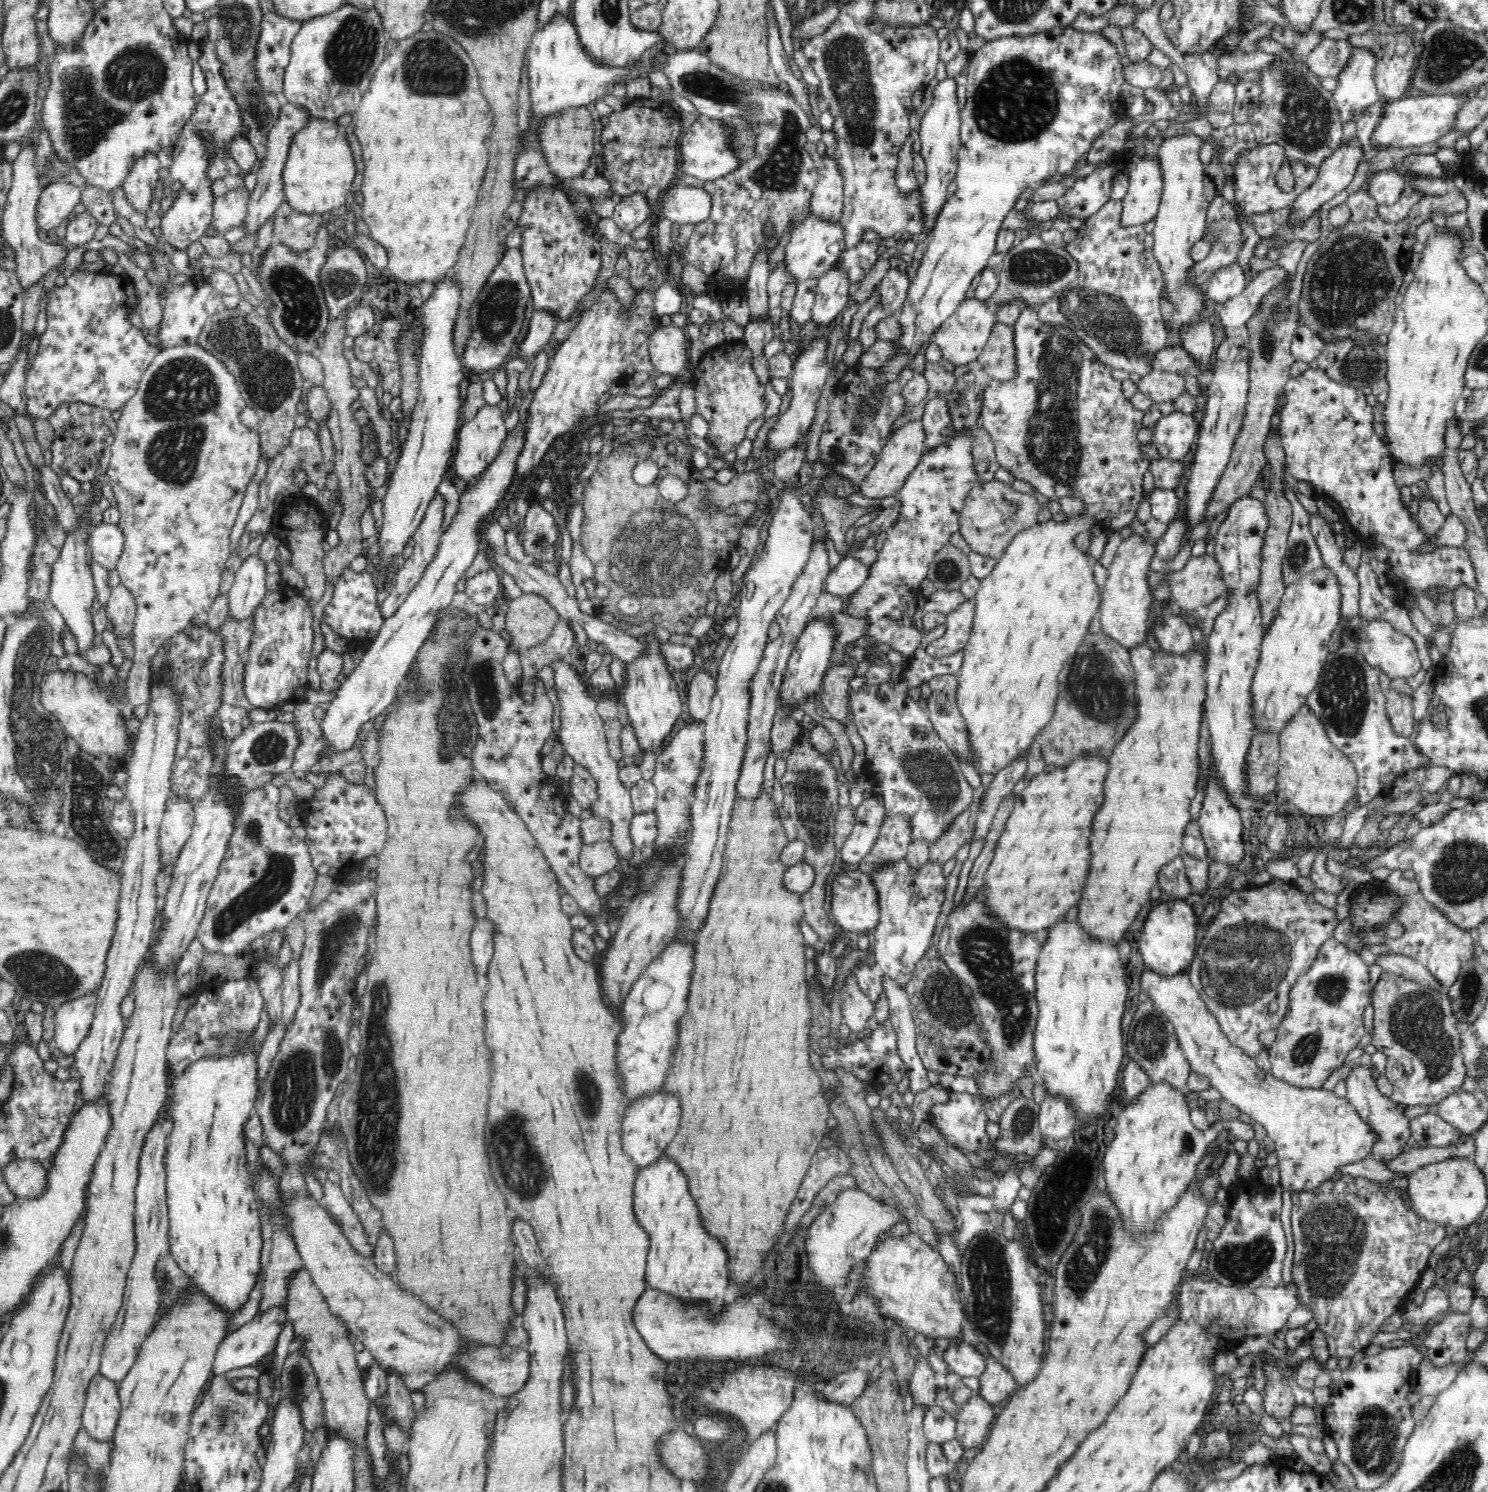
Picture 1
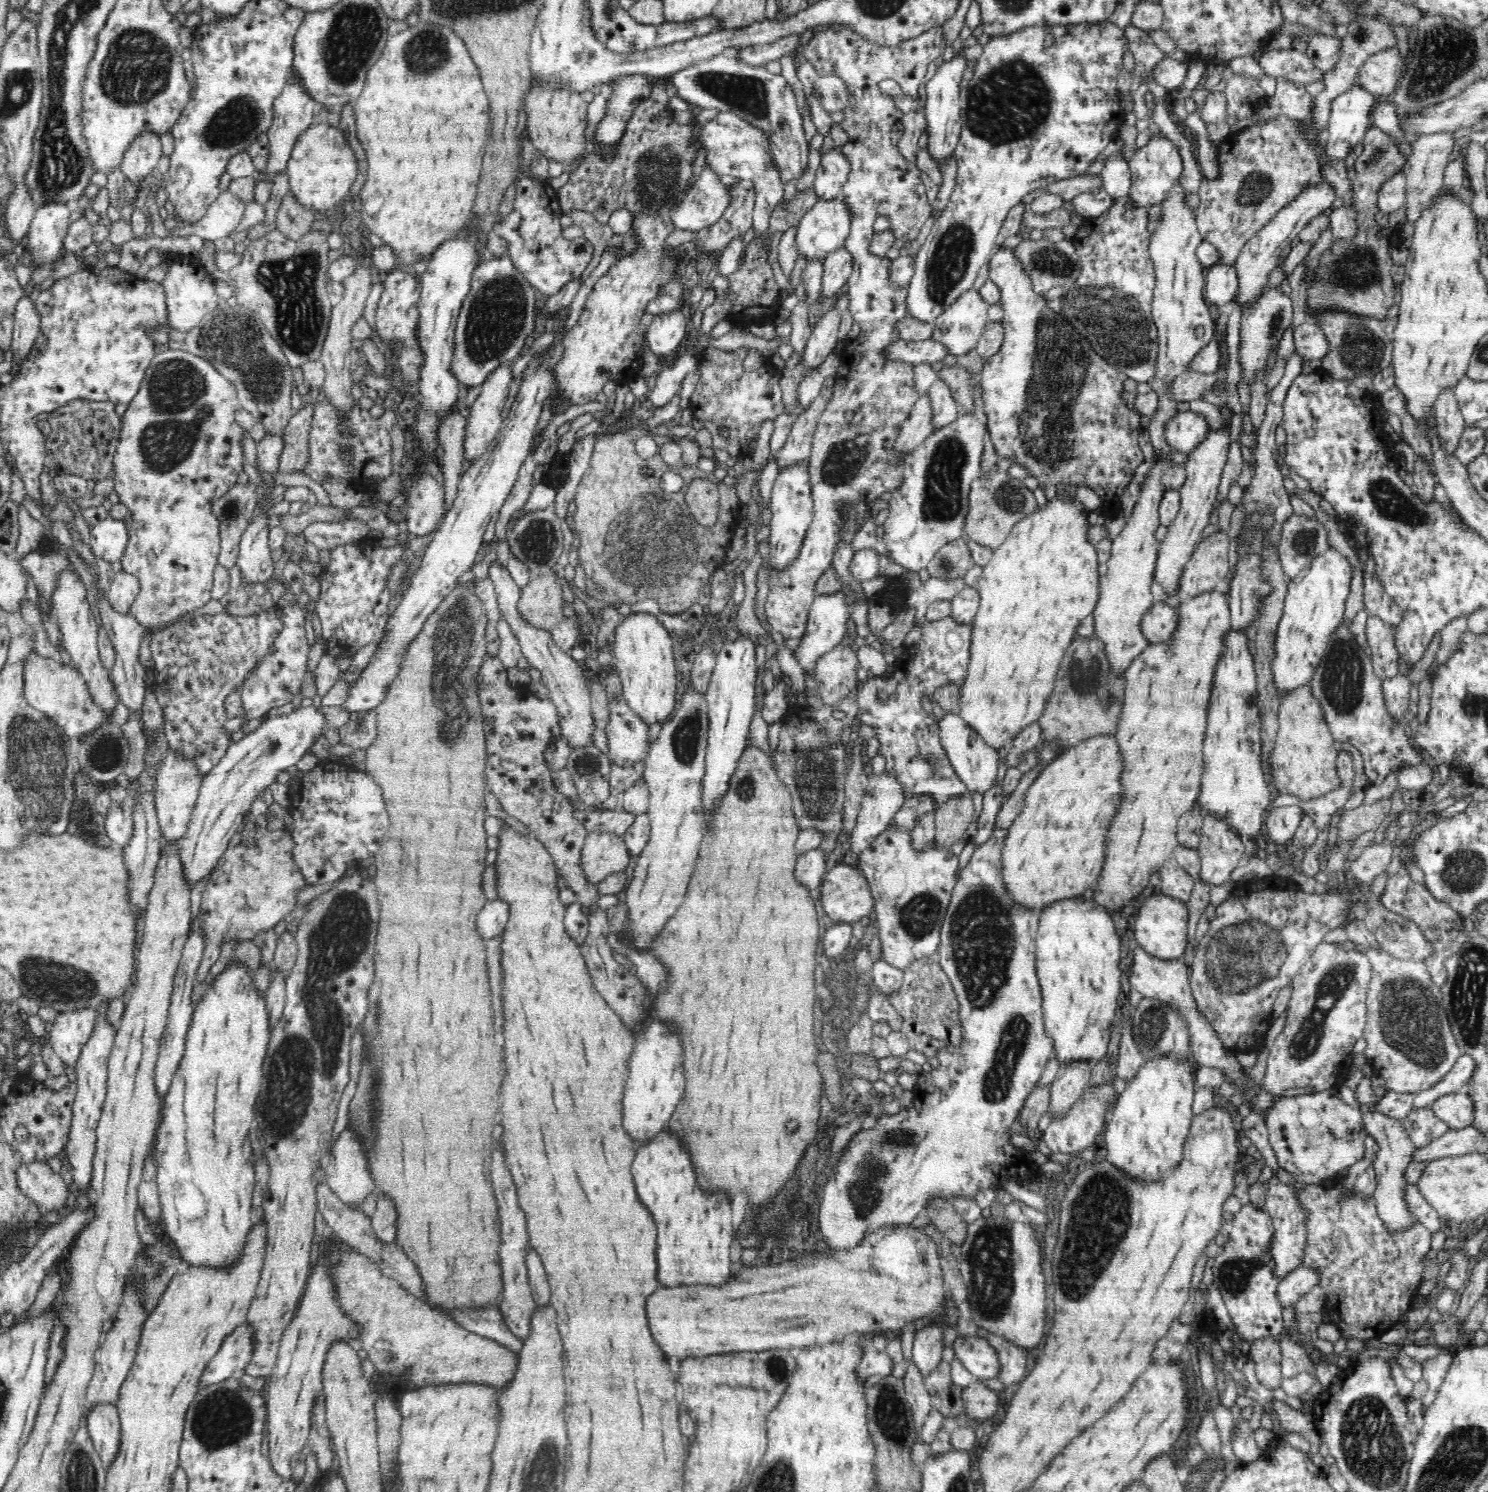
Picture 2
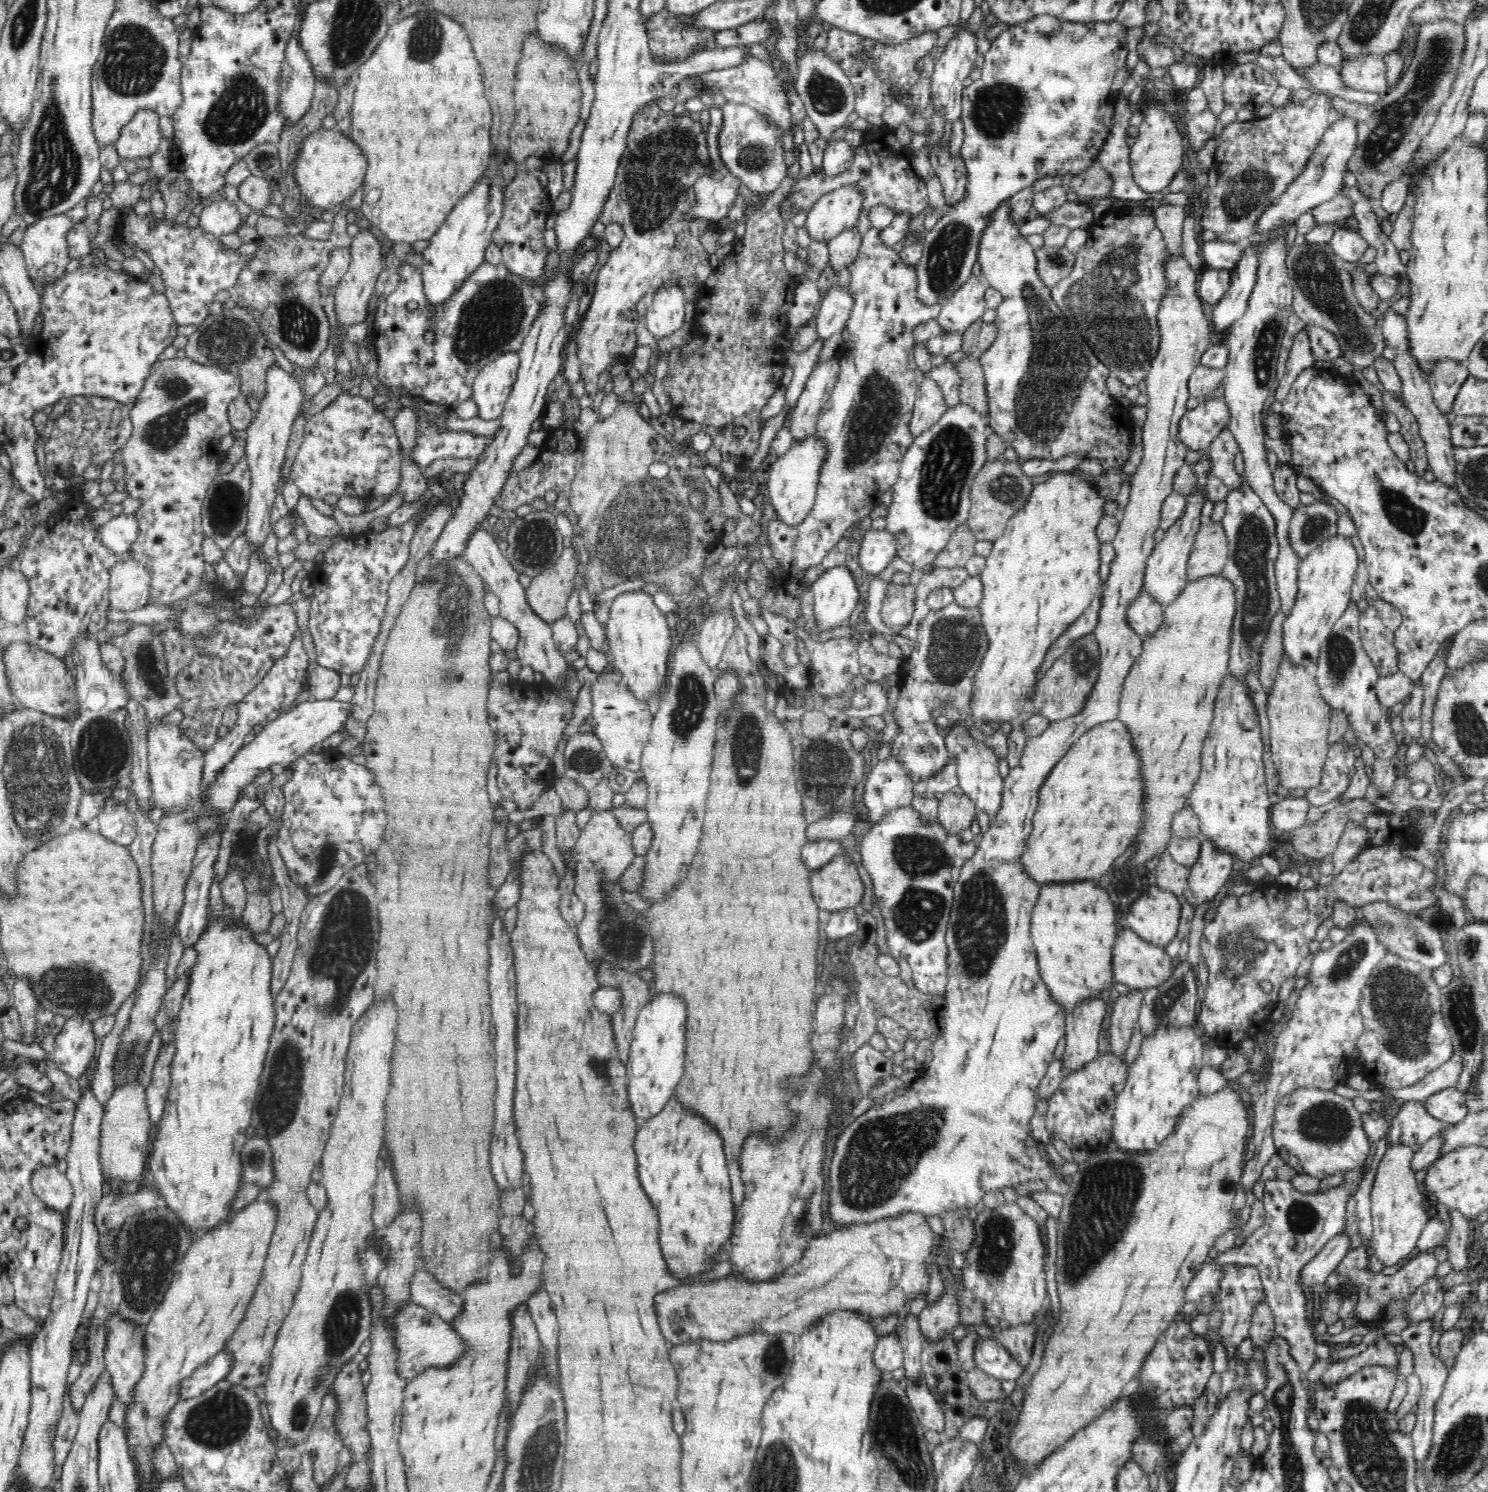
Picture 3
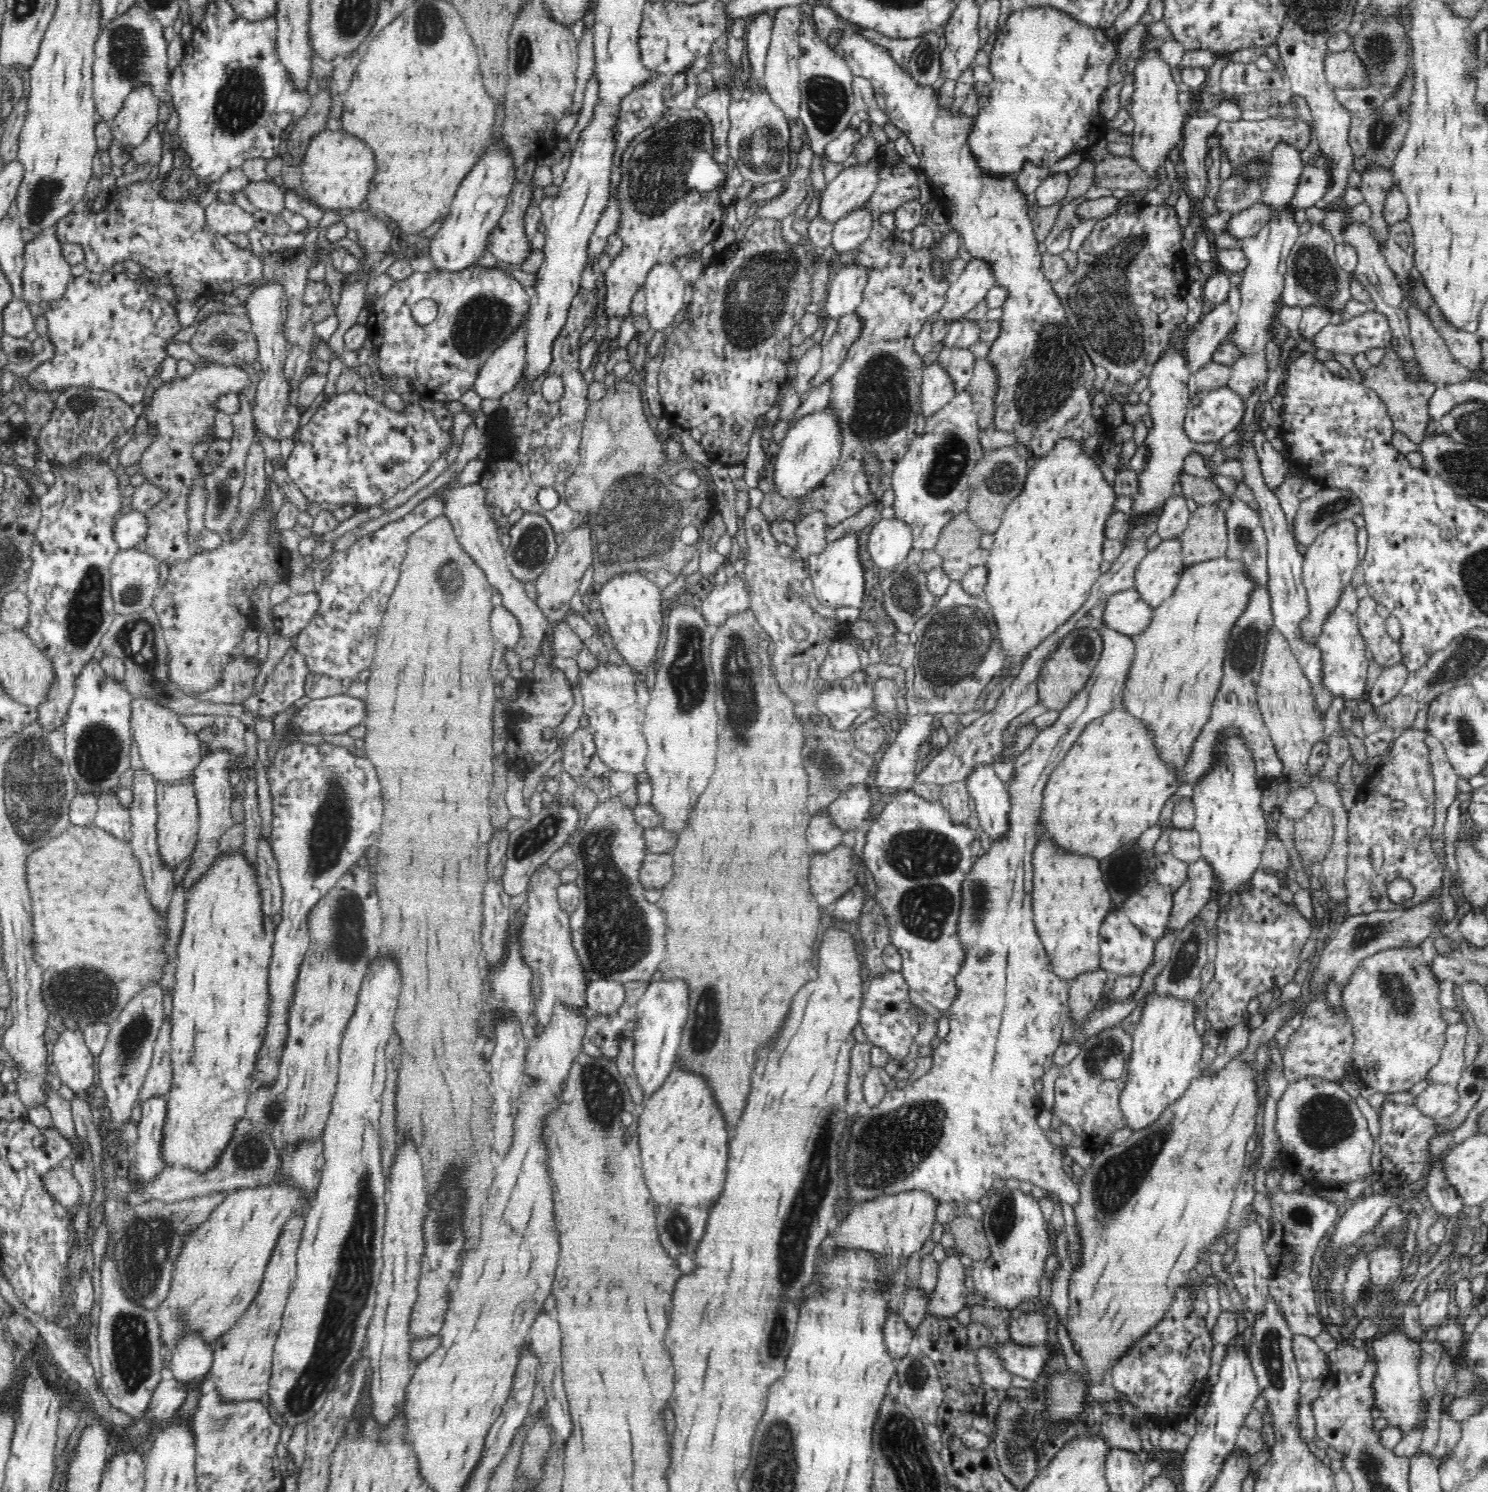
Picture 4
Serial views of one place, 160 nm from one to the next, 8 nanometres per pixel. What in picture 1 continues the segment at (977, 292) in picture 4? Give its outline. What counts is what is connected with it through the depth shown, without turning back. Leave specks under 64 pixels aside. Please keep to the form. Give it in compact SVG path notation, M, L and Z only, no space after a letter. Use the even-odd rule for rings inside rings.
M976 297L966 298L938 328L934 331L929 342L933 342L943 353L943 360L955 365L968 364L970 361L979 360L988 342L991 330L996 323L995 311Z

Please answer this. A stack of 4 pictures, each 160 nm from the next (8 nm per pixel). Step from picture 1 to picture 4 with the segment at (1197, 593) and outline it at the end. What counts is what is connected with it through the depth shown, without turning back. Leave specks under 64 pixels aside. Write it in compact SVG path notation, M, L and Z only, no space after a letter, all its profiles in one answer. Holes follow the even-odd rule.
M1216 503L1198 505L1181 537L1185 567L1227 556L1227 532L1224 507Z

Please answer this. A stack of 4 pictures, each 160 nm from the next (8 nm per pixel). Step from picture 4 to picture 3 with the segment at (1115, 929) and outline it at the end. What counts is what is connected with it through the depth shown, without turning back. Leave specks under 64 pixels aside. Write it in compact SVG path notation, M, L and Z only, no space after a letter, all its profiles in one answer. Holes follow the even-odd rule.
M1129 927L1117 931L1116 942L1113 944L1112 972L1113 980L1125 984L1130 989L1148 990L1162 984L1173 971L1172 958L1163 948L1142 940Z

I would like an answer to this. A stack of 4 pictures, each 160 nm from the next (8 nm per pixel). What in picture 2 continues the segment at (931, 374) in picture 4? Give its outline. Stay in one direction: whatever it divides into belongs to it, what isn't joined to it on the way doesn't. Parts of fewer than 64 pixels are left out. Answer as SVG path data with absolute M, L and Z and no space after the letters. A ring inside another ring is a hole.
M927 393L920 396L913 404L908 418L902 423L900 434L894 442L896 455L910 454L934 432L932 421L932 403Z

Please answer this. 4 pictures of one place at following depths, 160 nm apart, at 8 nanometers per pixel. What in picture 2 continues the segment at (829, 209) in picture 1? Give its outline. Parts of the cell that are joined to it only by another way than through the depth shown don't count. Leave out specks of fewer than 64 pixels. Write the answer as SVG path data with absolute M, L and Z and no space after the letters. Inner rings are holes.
M833 149L821 154L821 163L816 171L813 189L819 200L836 200L842 197L842 188L850 172L850 161L841 153L841 149Z

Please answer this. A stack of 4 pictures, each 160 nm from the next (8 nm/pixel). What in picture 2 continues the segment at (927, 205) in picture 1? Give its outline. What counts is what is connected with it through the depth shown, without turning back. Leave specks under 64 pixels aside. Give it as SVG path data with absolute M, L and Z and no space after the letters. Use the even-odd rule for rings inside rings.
M954 56L952 60L946 63L938 63L932 69L928 80L924 84L923 92L925 96L924 118L927 121L927 132L923 143L928 148L928 153L936 161L938 167L942 165L953 155L957 148L961 136L961 107L960 83L962 82L964 71L967 68L967 60L962 56Z

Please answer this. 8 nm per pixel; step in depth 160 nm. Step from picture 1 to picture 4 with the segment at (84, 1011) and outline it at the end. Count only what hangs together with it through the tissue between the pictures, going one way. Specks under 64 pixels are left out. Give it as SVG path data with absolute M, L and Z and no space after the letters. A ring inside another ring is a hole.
M83 1028L60 1030L60 1037L52 1050L52 1064L58 1069L61 1081L75 1094L91 1091L96 1084L95 1059L86 1047Z

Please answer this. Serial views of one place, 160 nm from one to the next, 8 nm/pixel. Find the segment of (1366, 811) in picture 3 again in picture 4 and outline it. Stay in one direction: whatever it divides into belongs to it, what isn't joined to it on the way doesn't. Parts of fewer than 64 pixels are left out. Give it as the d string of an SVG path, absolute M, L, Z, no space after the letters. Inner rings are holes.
M1318 802L1302 818L1294 820L1295 847L1304 865L1321 862L1331 847L1333 836L1332 811Z

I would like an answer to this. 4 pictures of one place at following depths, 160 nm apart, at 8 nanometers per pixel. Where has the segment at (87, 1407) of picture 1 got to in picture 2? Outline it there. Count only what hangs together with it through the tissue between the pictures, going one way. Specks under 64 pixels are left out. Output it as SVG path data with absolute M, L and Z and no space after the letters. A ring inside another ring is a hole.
M94 1404L86 1412L86 1427L104 1470L108 1471L120 1450L121 1426L114 1404Z

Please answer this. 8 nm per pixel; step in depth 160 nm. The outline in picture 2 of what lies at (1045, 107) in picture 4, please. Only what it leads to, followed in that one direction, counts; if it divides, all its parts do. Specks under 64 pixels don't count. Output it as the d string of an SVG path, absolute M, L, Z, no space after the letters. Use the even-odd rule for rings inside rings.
M1098 21L1097 23L1080 23L1067 25L1034 25L1021 28L1006 36L997 36L983 46L982 56L978 58L978 64L974 68L974 77L968 82L968 87L961 90L961 136L958 146L954 149L953 155L957 162L956 185L951 193L950 201L946 208L935 217L935 223L928 234L926 241L919 248L915 256L914 274L907 285L906 305L910 316L918 321L932 323L933 320L942 314L958 297L974 286L974 280L978 276L978 270L988 263L997 246L1000 244L998 236L1003 222L1008 213L1016 204L1019 204L1024 196L1032 190L1042 188L1074 176L1083 175L1090 164L1096 160L1096 156L1104 150L1110 142L1116 139L1118 128L1122 120L1125 108L1120 108L1120 93L1118 91L1118 74L1123 70L1123 58L1128 50L1128 39L1124 29L1112 21Z

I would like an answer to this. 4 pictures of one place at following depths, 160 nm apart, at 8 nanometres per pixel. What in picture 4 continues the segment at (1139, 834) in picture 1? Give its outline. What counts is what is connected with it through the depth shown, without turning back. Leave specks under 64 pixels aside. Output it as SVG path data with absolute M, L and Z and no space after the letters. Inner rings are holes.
M1222 556L1218 560L1192 564L1182 572L1172 596L1153 610L1148 628L1132 637L1135 651L1123 693L1123 706L1150 728L1158 755L1174 769L1178 780L1181 780L1184 763L1189 758L1196 736L1209 721L1212 702L1222 684L1231 630L1247 610L1250 592L1256 588L1257 583L1251 580L1240 560L1229 560L1227 556Z

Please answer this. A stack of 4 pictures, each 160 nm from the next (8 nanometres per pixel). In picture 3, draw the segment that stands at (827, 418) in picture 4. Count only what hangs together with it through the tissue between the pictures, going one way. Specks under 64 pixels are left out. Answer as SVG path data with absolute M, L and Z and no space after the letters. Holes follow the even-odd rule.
M812 434L805 439L792 442L785 454L771 465L767 490L776 515L782 519L785 526L795 527L812 510L824 458L826 458L824 441Z

